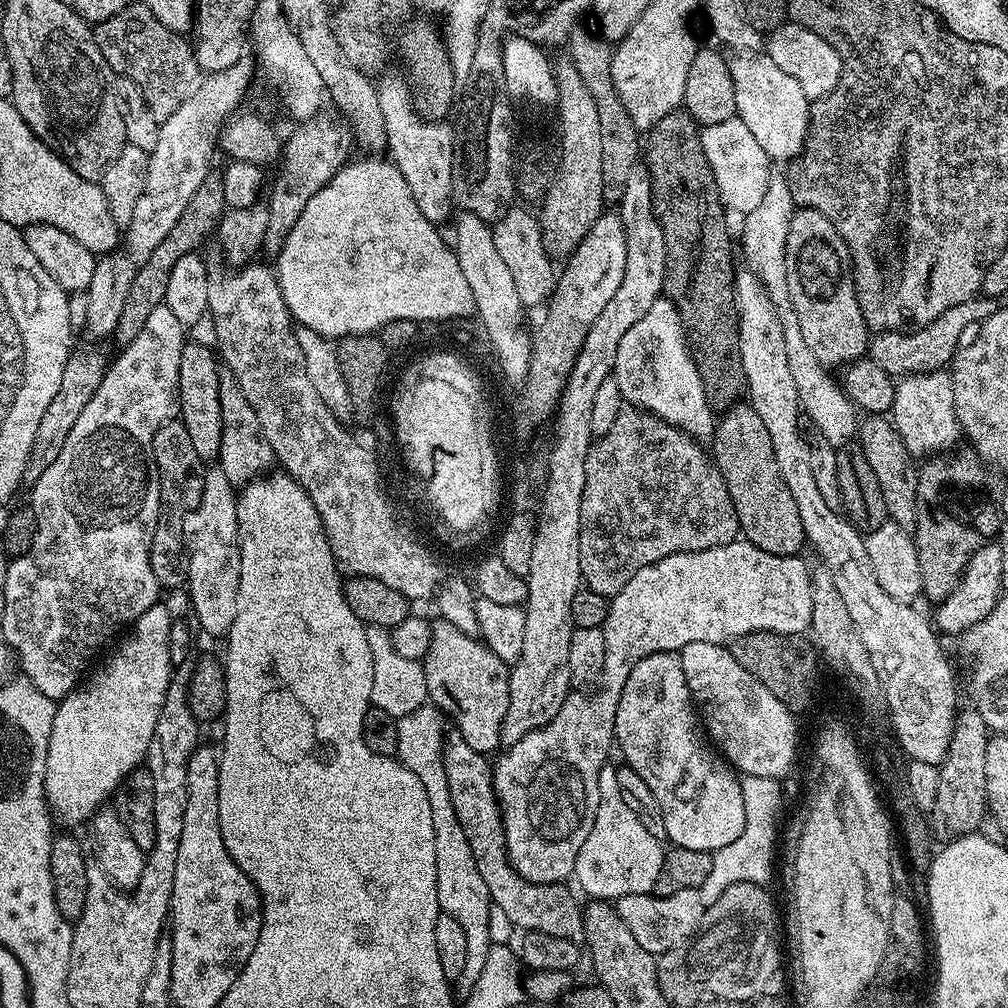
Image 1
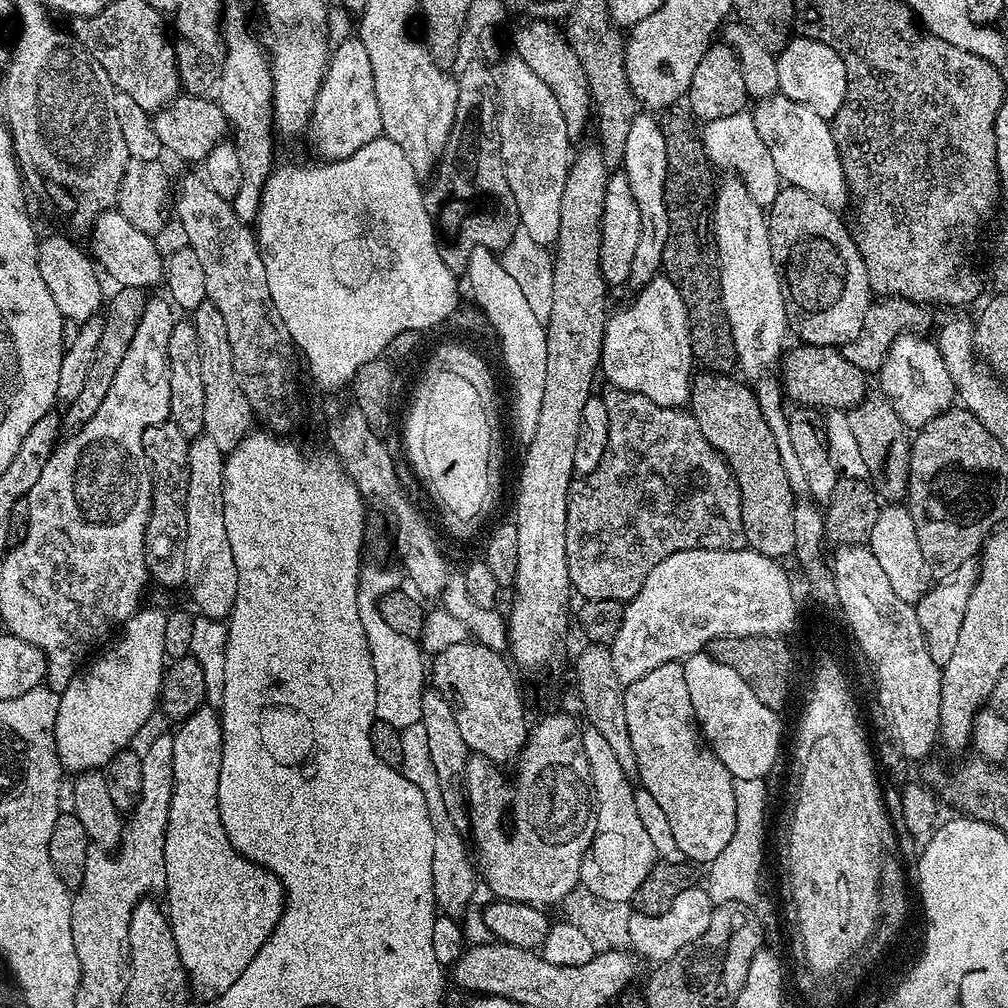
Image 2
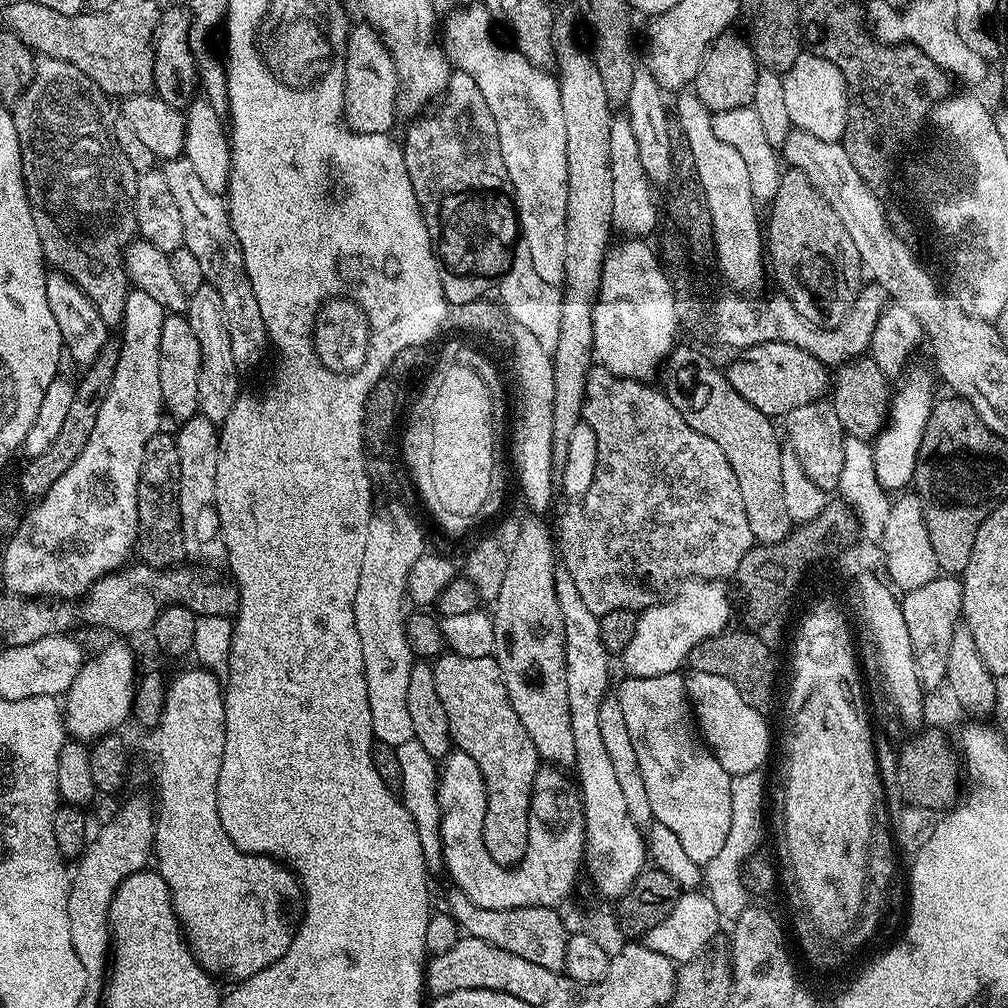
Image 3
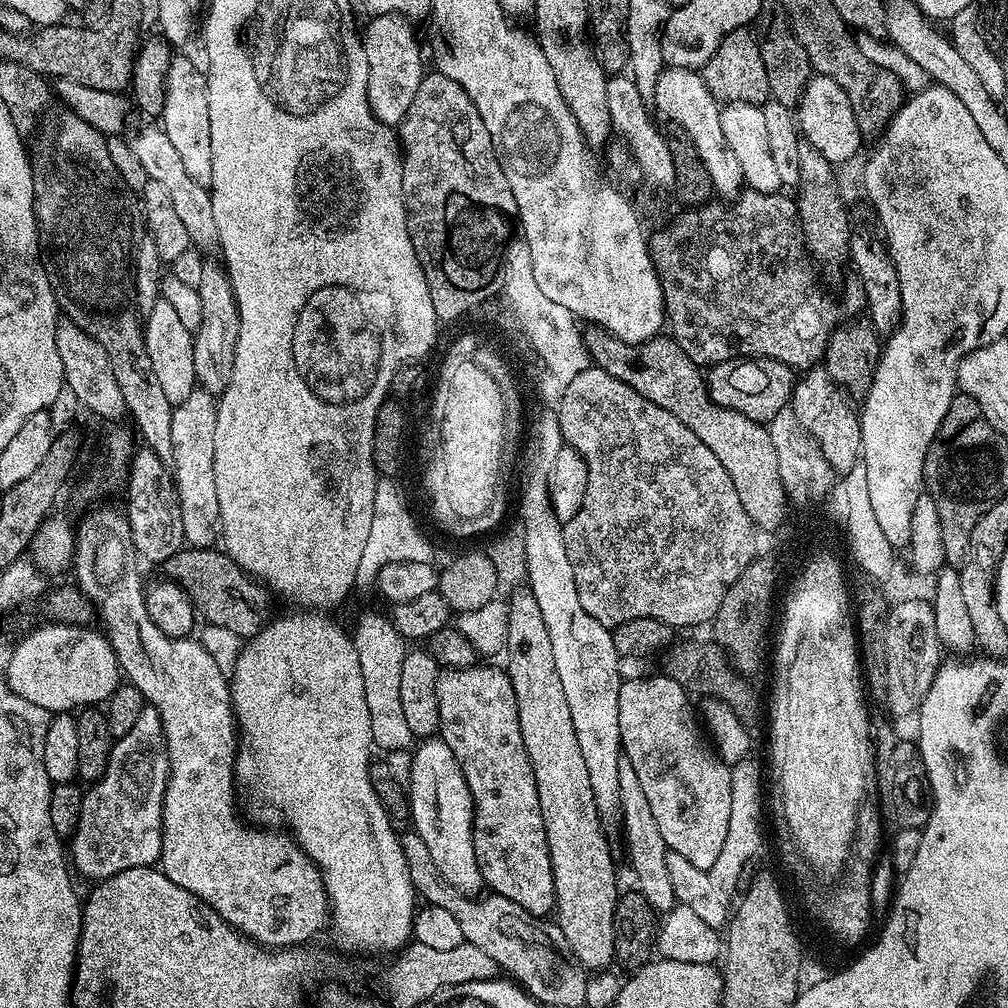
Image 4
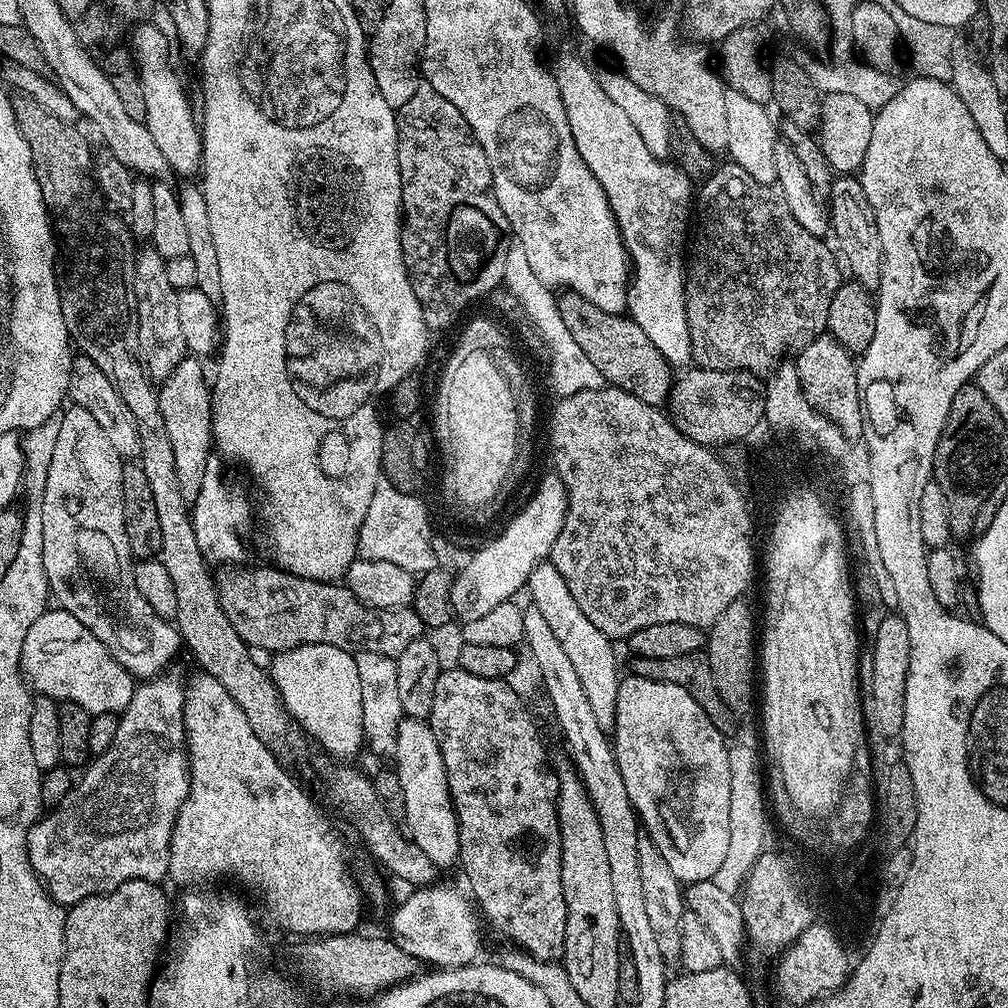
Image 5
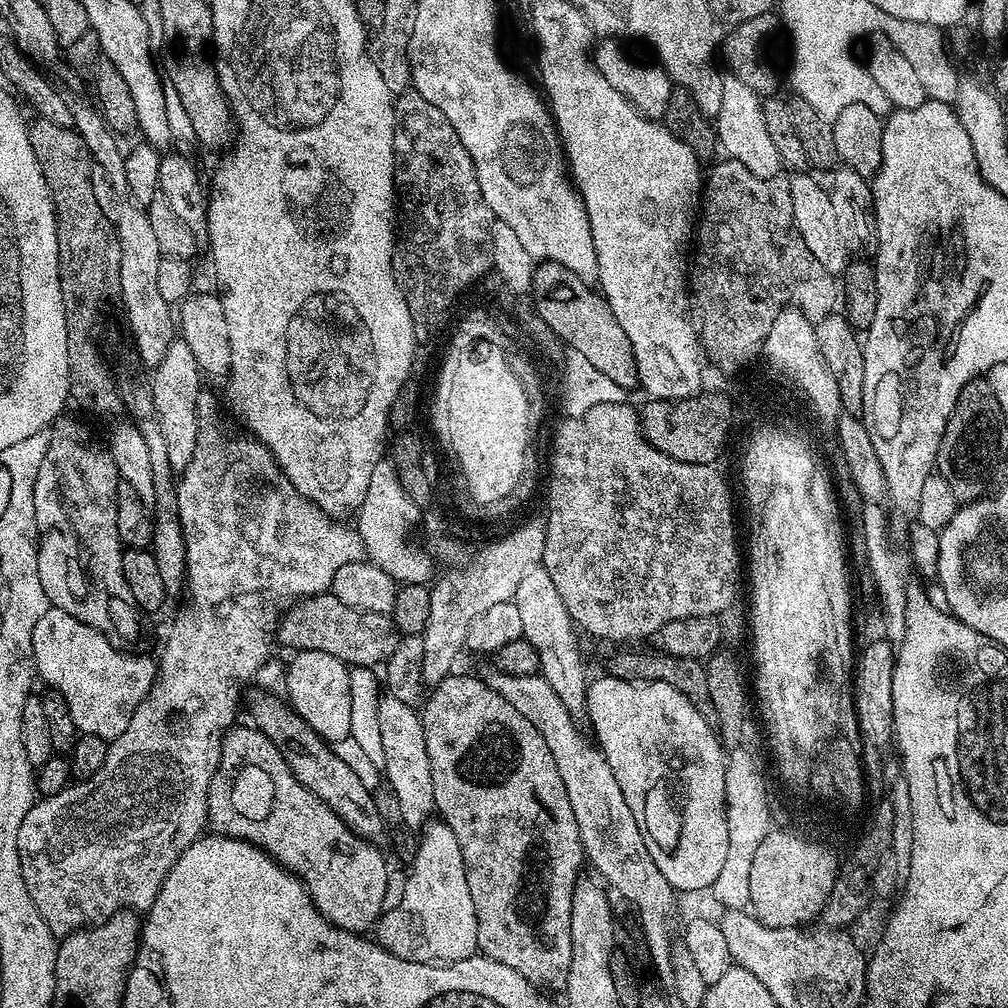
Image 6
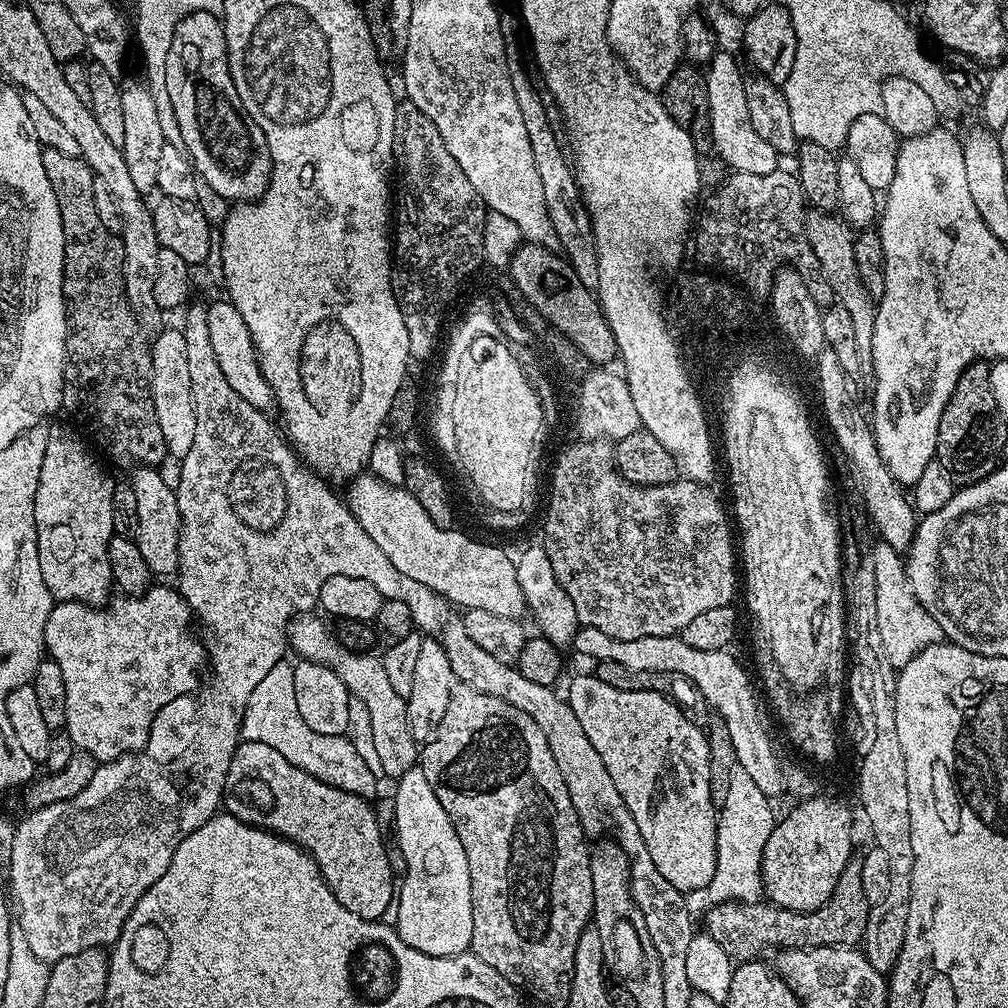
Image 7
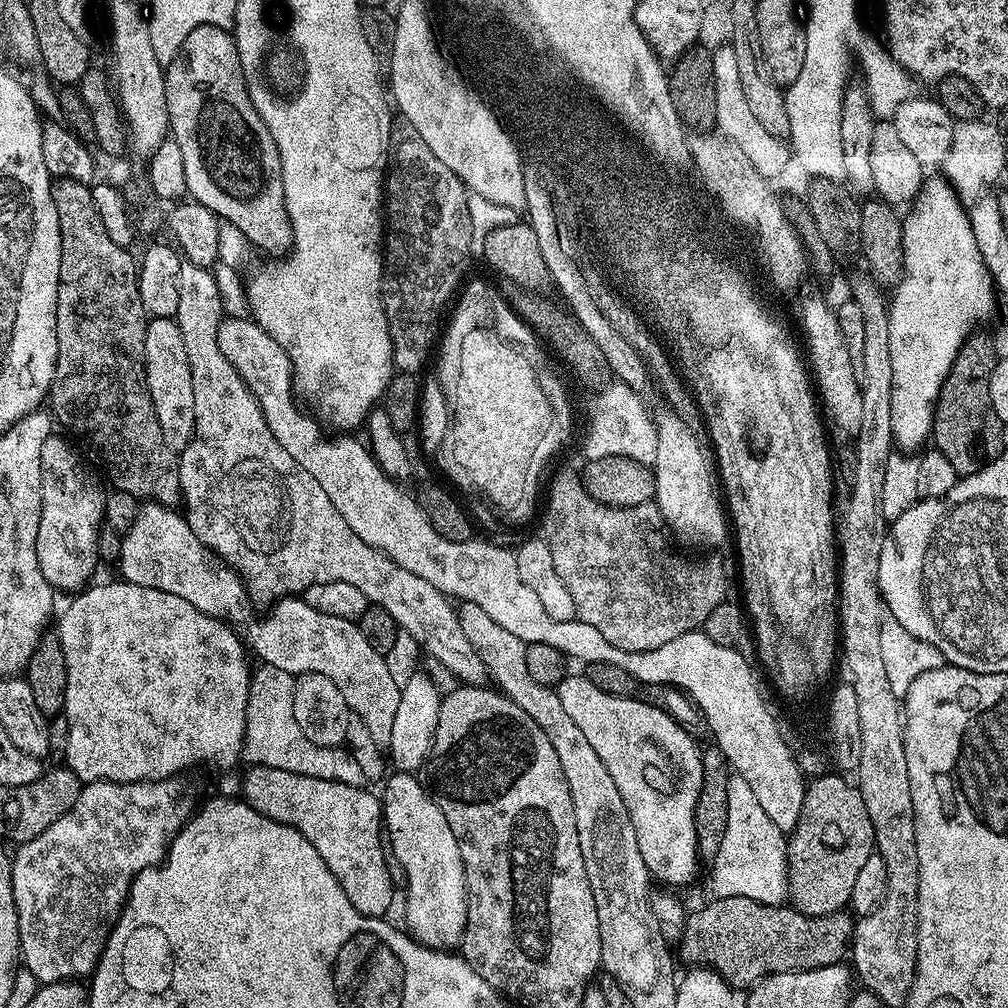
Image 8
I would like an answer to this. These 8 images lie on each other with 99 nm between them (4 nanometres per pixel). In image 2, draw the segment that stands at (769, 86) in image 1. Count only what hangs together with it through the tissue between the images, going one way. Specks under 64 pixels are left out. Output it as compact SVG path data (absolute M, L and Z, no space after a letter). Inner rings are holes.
M779 94L759 101L755 107L751 113L754 126L758 126L758 134L762 134L762 142L766 142L770 158L774 158L774 166L781 181L793 188L806 190L806 194L811 196L819 196L826 206L843 209L843 204L849 203L850 193L832 137L831 123L814 114L810 106L802 106L800 102Z

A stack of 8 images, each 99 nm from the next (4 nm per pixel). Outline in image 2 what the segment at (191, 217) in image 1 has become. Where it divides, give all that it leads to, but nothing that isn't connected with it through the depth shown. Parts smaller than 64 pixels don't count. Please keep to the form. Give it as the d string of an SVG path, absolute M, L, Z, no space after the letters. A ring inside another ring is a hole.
M121 288L115 289L116 293L112 297L107 297L102 308L102 335L98 338L98 346L94 350L94 359L90 362L90 371L86 374L86 386L82 386L78 398L67 401L68 410L62 414L62 428L65 433L77 432L86 422L98 411L98 406L102 406L102 401L106 399L106 393L110 390L110 385L114 383L114 374L118 374L118 366L122 363L122 358L126 350L130 350L130 342L134 342L134 333L138 331L138 322L142 318L146 292L143 288Z

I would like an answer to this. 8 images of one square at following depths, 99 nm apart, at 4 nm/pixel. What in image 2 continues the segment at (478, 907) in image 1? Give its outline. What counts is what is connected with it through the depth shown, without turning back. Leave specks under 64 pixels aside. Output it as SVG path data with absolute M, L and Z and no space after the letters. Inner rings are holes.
M418 723L403 729L402 762L400 768L418 790L422 790L422 798L426 798L426 810L430 810L430 826L434 826L434 898L436 907L445 916L460 918L468 908L472 895L476 892L478 874L474 862L468 858L470 850L464 846L466 836L461 829L454 826L450 814L446 814L446 802L442 802L442 786L438 786L438 773L434 771L434 762L430 762L430 749L426 739L426 726Z

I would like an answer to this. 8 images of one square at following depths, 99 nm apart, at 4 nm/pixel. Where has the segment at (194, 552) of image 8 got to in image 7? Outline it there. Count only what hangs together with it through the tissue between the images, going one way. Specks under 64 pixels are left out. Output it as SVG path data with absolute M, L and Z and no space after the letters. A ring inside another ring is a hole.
M140 466L130 477L134 490L134 498L138 498L138 514L134 525L134 539L142 550L142 558L157 576L168 576L177 571L180 566L180 515L178 502L171 483L168 484L159 476L157 469L152 466Z

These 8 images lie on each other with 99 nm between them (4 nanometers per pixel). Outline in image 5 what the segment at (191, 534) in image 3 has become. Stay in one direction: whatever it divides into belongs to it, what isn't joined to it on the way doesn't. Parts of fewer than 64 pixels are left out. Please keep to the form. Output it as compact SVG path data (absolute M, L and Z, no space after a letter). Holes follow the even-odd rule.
M186 358L178 362L174 374L159 385L160 409L166 418L166 431L170 433L170 447L174 450L174 470L178 470L178 486L182 486L182 498L195 500L202 490L202 478L210 453L214 448L212 439L212 389L209 377L204 377L204 368L199 359Z

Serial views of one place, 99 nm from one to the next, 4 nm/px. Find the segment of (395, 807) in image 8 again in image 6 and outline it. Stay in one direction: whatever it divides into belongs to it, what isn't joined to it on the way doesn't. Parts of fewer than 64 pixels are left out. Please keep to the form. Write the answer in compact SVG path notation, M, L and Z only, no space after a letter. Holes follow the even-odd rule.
M442 822L431 823L424 834L412 860L412 873L400 892L400 901L376 921L374 939L406 962L441 966L462 962L478 952L478 918L470 886L466 886L462 850L458 850L458 838Z

